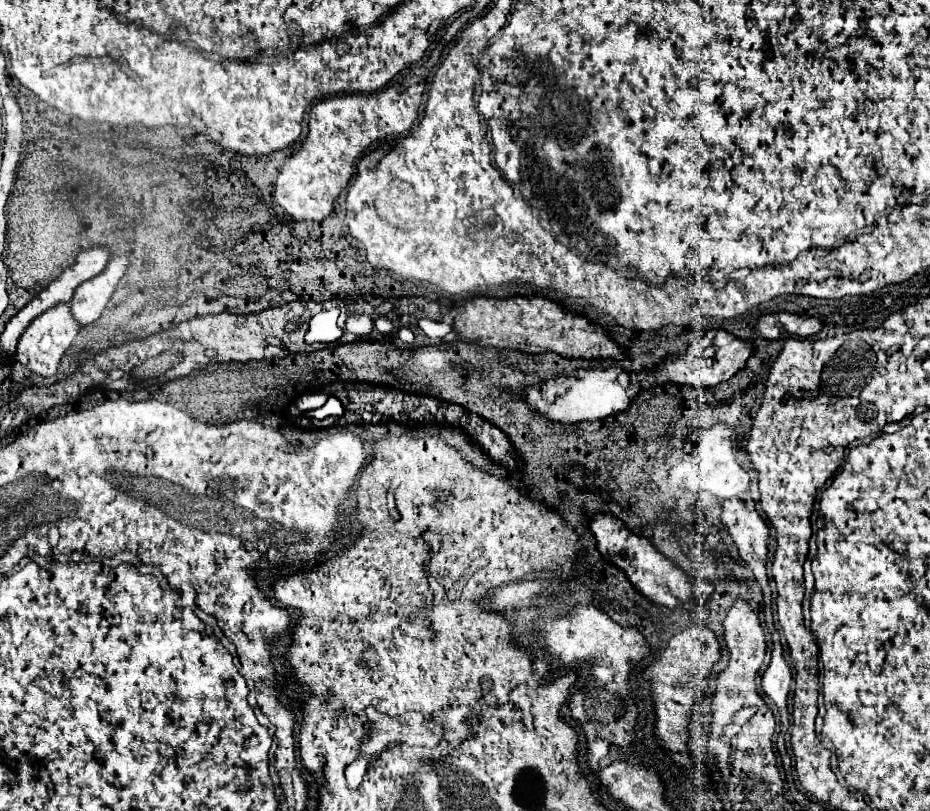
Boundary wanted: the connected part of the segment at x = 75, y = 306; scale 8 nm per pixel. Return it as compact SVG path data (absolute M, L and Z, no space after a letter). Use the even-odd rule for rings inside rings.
M127 254L113 256L101 274L97 274L95 278L77 286L77 290L71 298L71 310L73 310L75 320L81 326L91 324L101 316L107 300L115 292L119 280L127 272L129 264L131 264L131 258Z

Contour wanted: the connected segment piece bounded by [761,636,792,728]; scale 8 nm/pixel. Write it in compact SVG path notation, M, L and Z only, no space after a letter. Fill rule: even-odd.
M780 638L772 639L772 656L769 668L763 674L763 692L767 698L771 698L781 714L783 728L789 724L789 714L787 714L787 696L789 696L789 686L792 683L792 673L789 664L783 658L783 648L781 648Z

